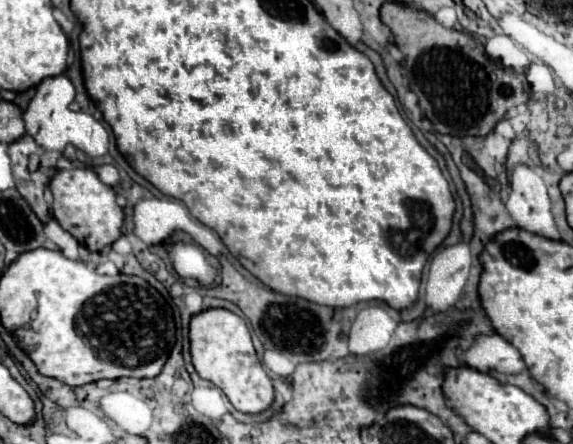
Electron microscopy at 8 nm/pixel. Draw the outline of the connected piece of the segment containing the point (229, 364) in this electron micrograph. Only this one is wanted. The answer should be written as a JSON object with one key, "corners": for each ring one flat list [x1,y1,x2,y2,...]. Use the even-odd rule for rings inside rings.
{"corners":[[208,309,190,321,190,353,194,369,202,379,220,387,234,409,242,413,262,413,274,403,274,385,258,361,250,331,242,317,226,309]]}

